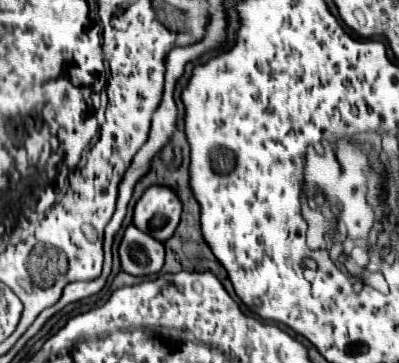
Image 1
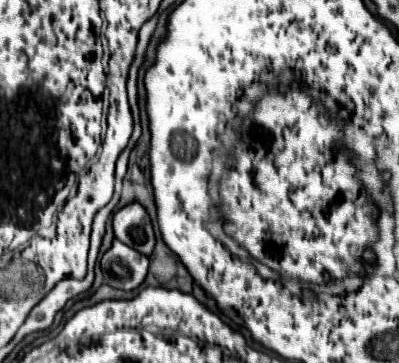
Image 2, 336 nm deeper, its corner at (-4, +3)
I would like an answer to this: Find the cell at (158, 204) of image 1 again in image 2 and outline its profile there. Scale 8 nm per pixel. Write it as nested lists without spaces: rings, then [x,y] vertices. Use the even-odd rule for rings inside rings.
[[[128,203],[126,207],[118,209],[114,213],[112,223],[114,223],[116,239],[134,247],[140,253],[146,255],[152,253],[156,245],[156,237],[154,237],[152,221],[140,203]]]

